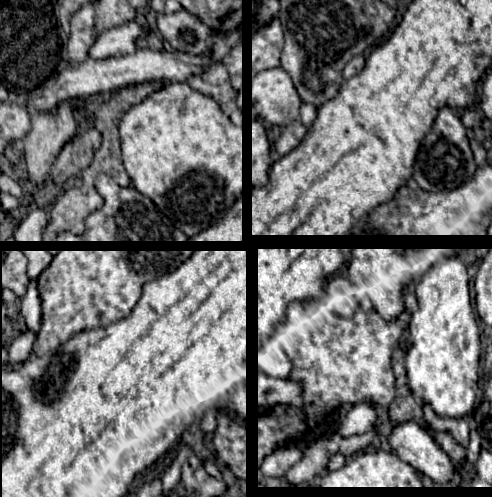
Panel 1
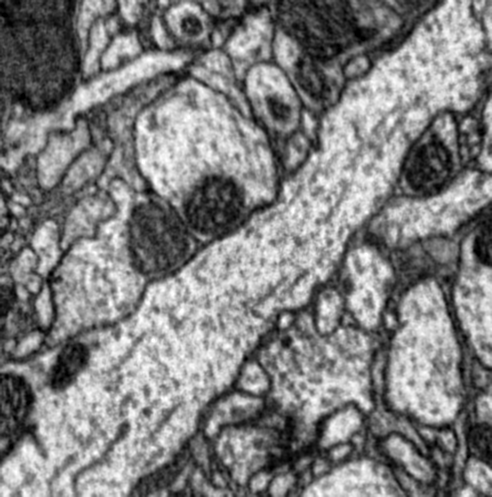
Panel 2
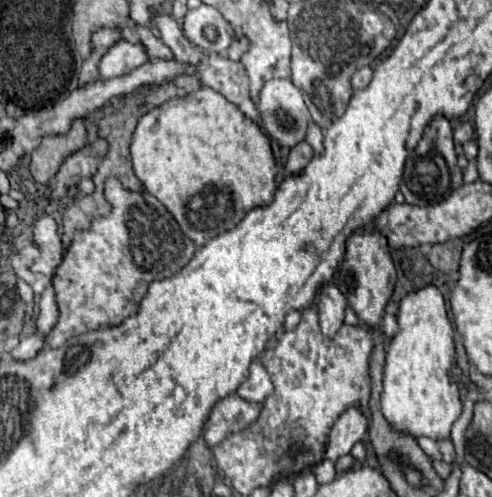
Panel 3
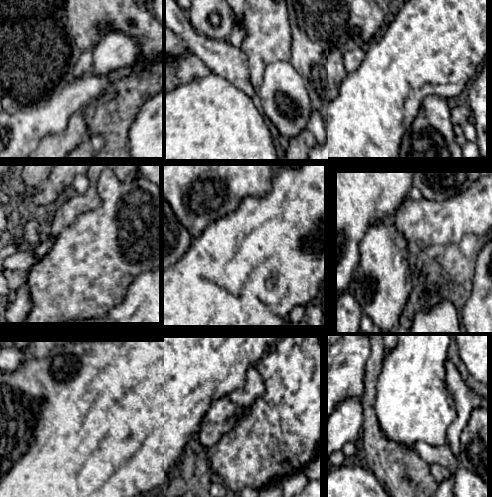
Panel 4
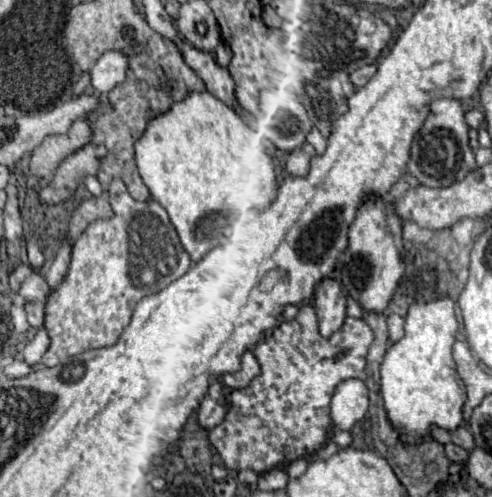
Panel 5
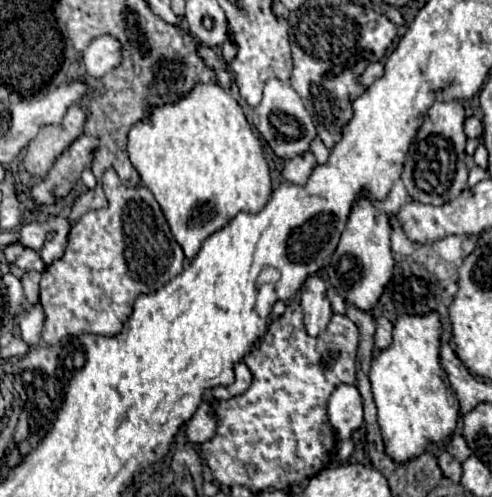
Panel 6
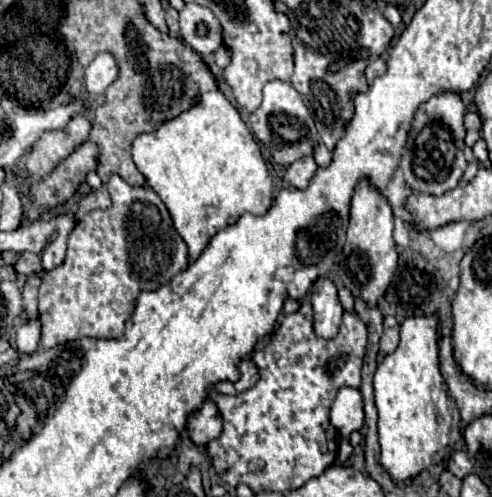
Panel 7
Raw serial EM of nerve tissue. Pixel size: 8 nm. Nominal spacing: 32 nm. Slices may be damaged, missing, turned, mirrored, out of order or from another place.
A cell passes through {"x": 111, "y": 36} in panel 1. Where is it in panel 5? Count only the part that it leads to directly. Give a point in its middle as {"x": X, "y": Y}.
{"x": 110, "y": 70}

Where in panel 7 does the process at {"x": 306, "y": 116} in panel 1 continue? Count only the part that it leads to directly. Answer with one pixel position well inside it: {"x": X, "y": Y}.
{"x": 321, "y": 153}

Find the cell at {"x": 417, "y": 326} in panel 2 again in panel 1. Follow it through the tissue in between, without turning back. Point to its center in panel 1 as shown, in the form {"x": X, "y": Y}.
{"x": 442, "y": 366}

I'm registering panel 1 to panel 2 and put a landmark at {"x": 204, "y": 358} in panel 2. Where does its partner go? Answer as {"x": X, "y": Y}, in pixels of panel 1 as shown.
{"x": 201, "y": 357}

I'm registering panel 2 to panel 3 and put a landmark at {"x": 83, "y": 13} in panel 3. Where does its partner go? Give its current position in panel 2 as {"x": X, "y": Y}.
{"x": 84, "y": 9}

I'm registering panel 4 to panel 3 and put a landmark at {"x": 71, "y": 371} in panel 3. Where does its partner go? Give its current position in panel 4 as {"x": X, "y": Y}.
{"x": 60, "y": 382}

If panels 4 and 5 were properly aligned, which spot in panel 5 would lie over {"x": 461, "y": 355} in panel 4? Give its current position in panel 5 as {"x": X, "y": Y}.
{"x": 472, "y": 341}

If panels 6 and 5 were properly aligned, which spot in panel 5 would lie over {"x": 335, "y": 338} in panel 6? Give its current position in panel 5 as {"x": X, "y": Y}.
{"x": 347, "y": 337}

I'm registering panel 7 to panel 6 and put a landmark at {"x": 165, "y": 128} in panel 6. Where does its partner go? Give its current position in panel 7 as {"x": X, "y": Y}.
{"x": 167, "y": 135}

